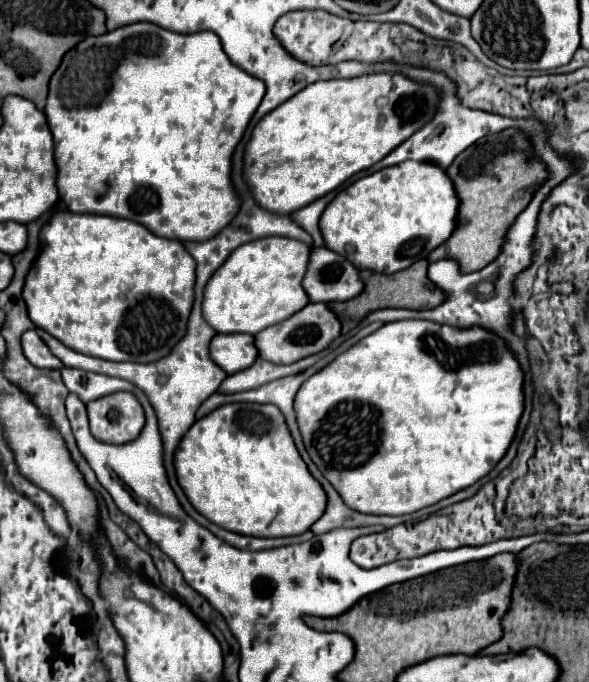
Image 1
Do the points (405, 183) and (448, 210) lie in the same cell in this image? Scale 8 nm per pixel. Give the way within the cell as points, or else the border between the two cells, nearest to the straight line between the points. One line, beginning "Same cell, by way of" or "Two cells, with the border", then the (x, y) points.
Same cell, by way of (407, 201)

